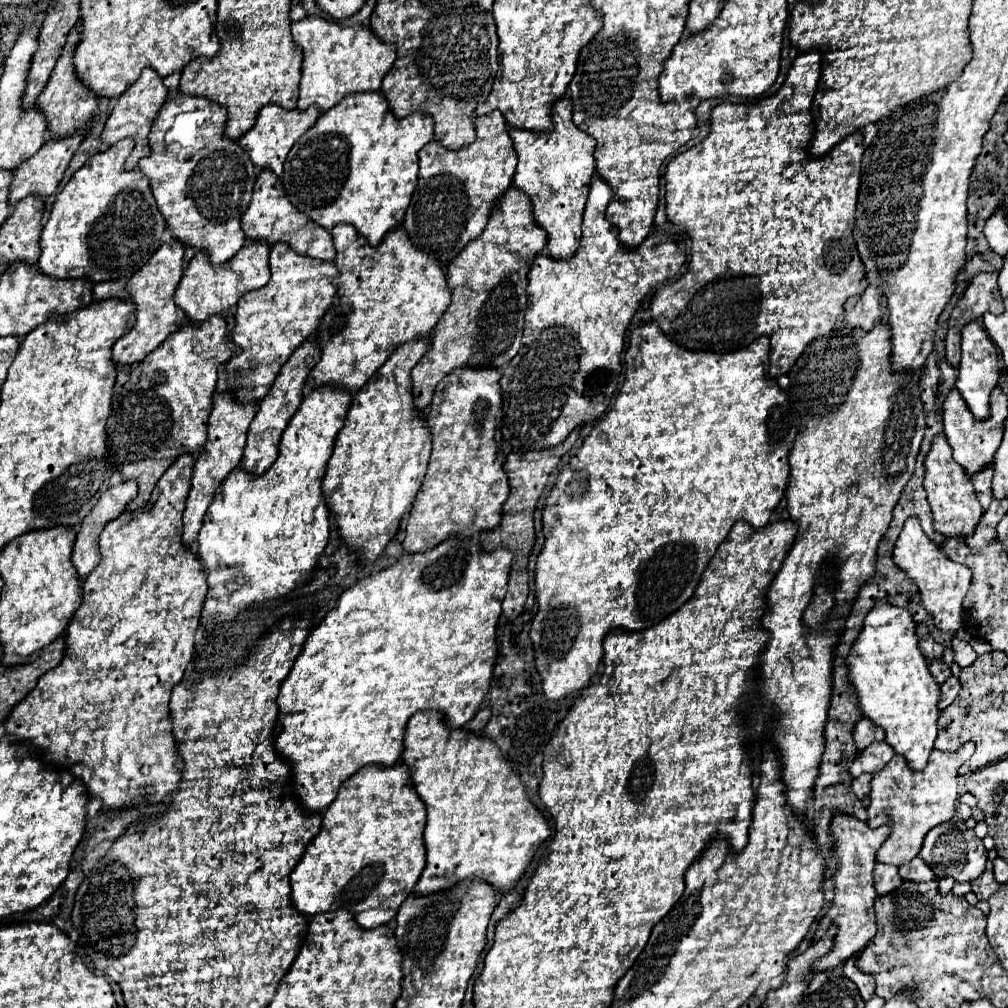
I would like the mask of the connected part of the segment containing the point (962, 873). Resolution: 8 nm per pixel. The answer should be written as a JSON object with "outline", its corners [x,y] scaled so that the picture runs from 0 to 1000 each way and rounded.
{"outline":[[[945,813],[928,819],[920,827],[912,849],[920,855],[920,859],[928,865],[930,871],[943,869],[949,875],[965,875],[965,873],[969,873],[975,867],[977,857],[979,857],[979,843],[975,839],[973,831],[969,831],[967,825],[957,819],[957,815],[945,815]]]}

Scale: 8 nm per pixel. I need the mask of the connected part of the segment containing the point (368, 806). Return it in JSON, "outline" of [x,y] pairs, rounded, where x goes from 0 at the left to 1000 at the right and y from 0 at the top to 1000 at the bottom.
{"outline":[[[374,758],[358,762],[336,784],[332,796],[320,808],[318,825],[305,839],[299,855],[289,865],[291,897],[299,907],[311,909],[332,901],[348,901],[358,921],[372,921],[388,915],[394,909],[396,899],[410,885],[416,865],[422,857],[420,841],[420,817],[424,815],[420,806],[420,794],[404,770],[404,762],[398,758],[376,762]]]}

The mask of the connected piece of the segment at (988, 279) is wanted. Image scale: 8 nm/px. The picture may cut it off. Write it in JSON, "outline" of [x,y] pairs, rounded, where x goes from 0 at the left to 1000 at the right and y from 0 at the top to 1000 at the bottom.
{"outline":[[[971,270],[963,282],[959,284],[955,296],[947,304],[941,315],[941,329],[938,335],[939,345],[939,359],[945,365],[951,365],[951,341],[953,341],[953,327],[963,319],[971,317],[977,310],[995,312],[995,298],[989,286],[989,270]]]}

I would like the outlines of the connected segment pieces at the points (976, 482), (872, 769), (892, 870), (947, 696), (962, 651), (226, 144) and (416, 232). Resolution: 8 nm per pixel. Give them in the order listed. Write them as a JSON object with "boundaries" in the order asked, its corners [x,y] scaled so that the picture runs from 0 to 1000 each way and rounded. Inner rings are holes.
{"boundaries":[[[[977,464],[971,470],[967,470],[963,474],[965,482],[967,482],[967,490],[975,502],[975,506],[981,504],[983,496],[985,496],[985,488],[983,488],[983,476],[985,476],[985,464]]],[[[866,736],[856,748],[852,748],[846,758],[844,758],[844,770],[854,770],[858,766],[862,768],[870,768],[884,752],[888,750],[888,746],[884,744],[884,740],[880,736]]],[[[874,855],[868,857],[866,871],[868,871],[870,889],[880,889],[880,887],[884,887],[886,883],[890,883],[896,877],[896,873],[890,867],[890,861],[882,859],[882,857],[874,857]]],[[[943,671],[939,673],[939,677],[934,681],[934,694],[932,694],[932,704],[938,704],[951,688],[953,685],[953,679],[951,679],[951,673]]],[[[945,633],[945,635],[943,635],[943,643],[945,643],[945,647],[947,647],[947,659],[951,659],[953,663],[965,659],[965,655],[969,653],[967,645],[965,645],[957,635]]],[[[176,91],[170,99],[162,103],[158,115],[154,117],[150,133],[148,133],[150,153],[138,161],[138,169],[150,179],[150,188],[162,216],[166,218],[166,226],[170,226],[172,234],[178,240],[188,242],[195,248],[203,248],[209,256],[209,262],[213,264],[229,258],[243,242],[243,234],[239,228],[239,214],[245,208],[251,183],[255,177],[253,165],[249,163],[249,157],[245,155],[245,151],[241,151],[235,139],[229,139],[223,135],[223,121],[225,121],[225,109],[221,105],[199,95],[193,97],[193,95]],[[176,115],[189,115],[188,119],[184,119],[188,123],[182,123],[182,127],[176,127],[176,131],[180,131],[182,137],[186,133],[186,141],[182,143],[170,139],[172,119]]],[[[497,111],[473,115],[471,129],[473,129],[473,139],[457,149],[443,149],[434,139],[428,139],[424,145],[420,145],[416,149],[416,165],[418,165],[416,167],[416,183],[414,183],[408,202],[404,206],[400,226],[412,244],[430,252],[439,262],[445,262],[467,238],[471,238],[479,230],[491,198],[495,194],[499,194],[503,190],[503,187],[507,185],[511,165],[513,165],[513,153],[509,149],[509,141],[503,131],[503,121],[499,119]]]]}

